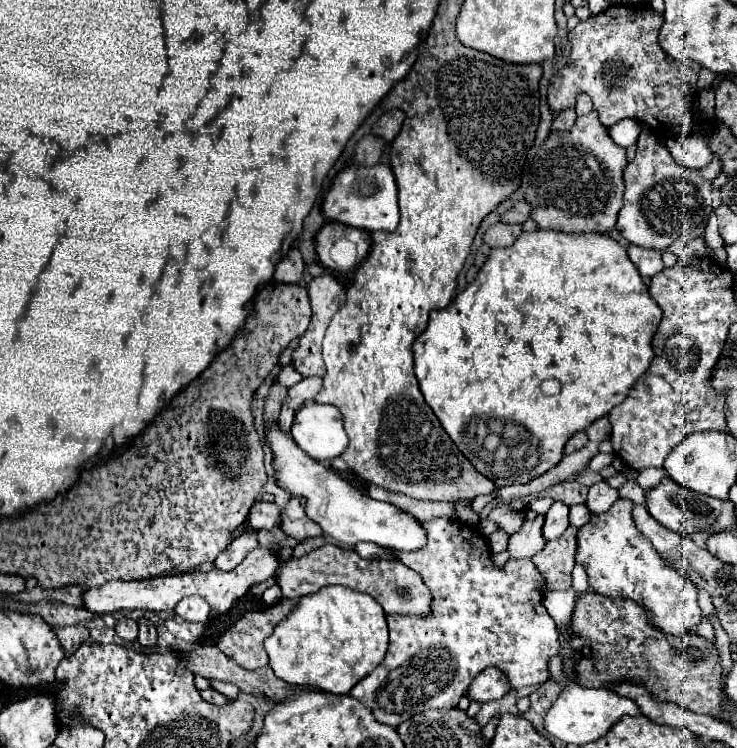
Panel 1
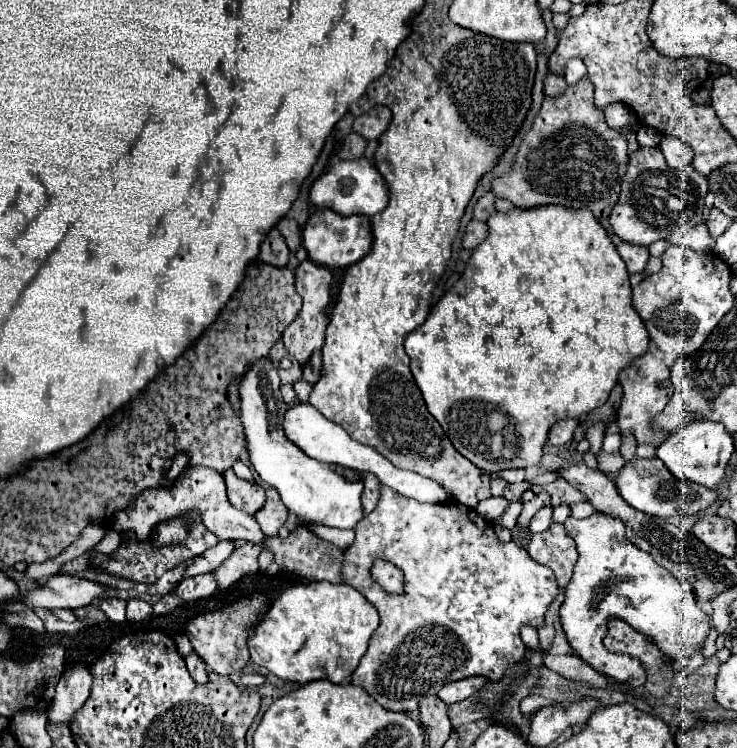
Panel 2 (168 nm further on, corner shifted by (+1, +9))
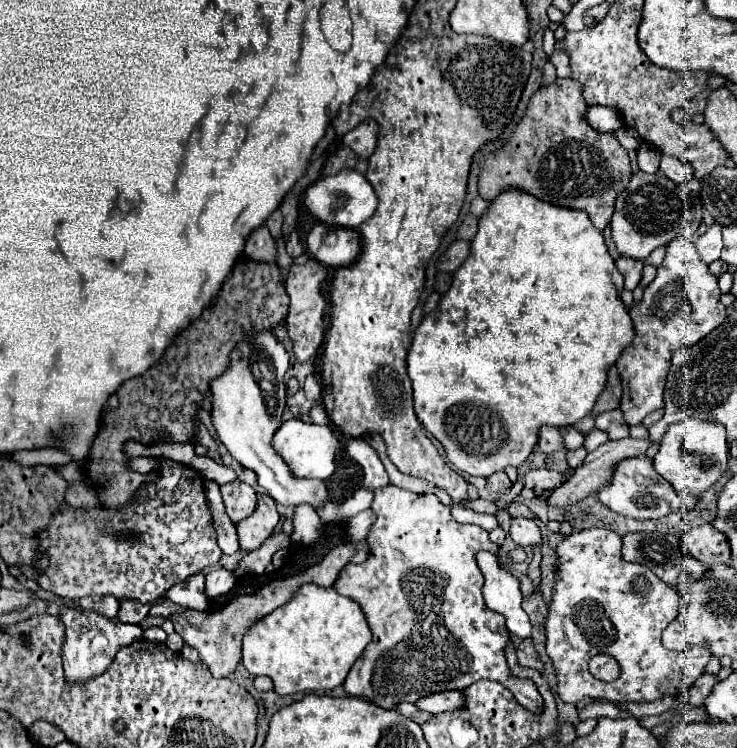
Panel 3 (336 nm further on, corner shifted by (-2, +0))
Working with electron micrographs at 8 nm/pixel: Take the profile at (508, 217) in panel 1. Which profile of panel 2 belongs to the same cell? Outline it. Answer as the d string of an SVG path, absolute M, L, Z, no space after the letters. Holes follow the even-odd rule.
M484 194L478 202L476 202L476 206L474 206L474 214L472 214L472 218L474 220L480 220L480 222L484 222L484 220L488 220L488 216L490 214L494 214L496 210L494 210L494 194Z

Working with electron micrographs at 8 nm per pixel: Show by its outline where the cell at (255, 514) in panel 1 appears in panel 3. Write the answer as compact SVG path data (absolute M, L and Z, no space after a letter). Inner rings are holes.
M231 481L221 485L223 503L227 507L227 515L237 523L245 517L249 517L257 507L257 493L251 485L243 481Z

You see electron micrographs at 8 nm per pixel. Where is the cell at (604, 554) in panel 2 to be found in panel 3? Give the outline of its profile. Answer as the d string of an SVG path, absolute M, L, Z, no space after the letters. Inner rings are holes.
M585 529L567 535L557 545L559 555L559 581L555 583L553 605L549 605L549 617L545 623L547 631L547 655L553 659L559 681L559 697L565 703L579 703L586 697L605 699L613 703L641 703L657 701L661 697L673 695L681 697L695 683L699 675L705 673L705 665L711 655L705 647L689 647L687 651L669 651L661 643L661 631L677 619L683 609L683 601L677 589L669 587L659 579L649 567L623 561L621 537L609 529ZM607 653L621 663L619 679L607 683L599 681L589 671L589 659L593 655Z

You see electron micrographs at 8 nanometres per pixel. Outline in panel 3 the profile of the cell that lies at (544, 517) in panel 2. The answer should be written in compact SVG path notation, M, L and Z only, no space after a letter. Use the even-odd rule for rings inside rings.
M517 517L511 521L511 537L521 547L535 547L535 545L541 545L543 541L541 529L537 527L537 523L525 517Z

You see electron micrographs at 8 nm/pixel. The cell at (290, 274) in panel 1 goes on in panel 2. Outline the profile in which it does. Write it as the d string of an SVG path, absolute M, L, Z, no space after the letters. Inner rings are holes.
M272 228L268 232L268 236L264 238L264 242L260 244L258 260L272 264L272 266L286 266L288 264L288 246L276 228Z

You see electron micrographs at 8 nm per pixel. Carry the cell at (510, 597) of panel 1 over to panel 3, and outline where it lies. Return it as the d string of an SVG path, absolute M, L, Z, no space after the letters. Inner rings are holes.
M385 485L385 487L379 487L375 489L375 497L373 497L373 505L371 505L371 511L375 513L375 523L371 525L369 529L369 535L367 535L367 541L369 541L369 555L363 563L349 563L343 567L343 571L339 573L337 581L335 581L335 591L339 595L347 595L351 597L353 601L361 603L361 609L369 621L369 627L371 627L371 633L373 633L373 641L365 647L363 655L355 661L355 665L351 667L343 687L345 687L345 693L351 695L351 697L359 697L359 699L365 699L369 703L375 703L377 707L381 709L397 709L397 705L401 701L409 701L409 703L417 703L417 699L425 697L425 695L431 695L431 693L441 693L441 691L449 691L449 689L465 689L469 685L473 685L475 681L481 681L481 679L489 679L489 681L499 681L501 685L505 685L507 689L514 691L514 697L517 702L529 709L529 711L542 711L543 699L538 692L535 684L530 679L518 679L509 675L509 667L505 663L505 647L511 643L511 635L507 631L507 625L505 625L505 617L493 609L489 609L485 605L485 599L483 599L483 583L485 583L485 577L477 565L477 553L479 551L489 551L493 553L495 557L499 557L499 545L491 543L489 535L485 529L477 527L477 525L463 525L463 523L457 523L453 517L451 517L451 511L449 507L445 507L435 495L419 495L419 493L411 493L411 491L405 491L401 487L395 487L395 485Z

